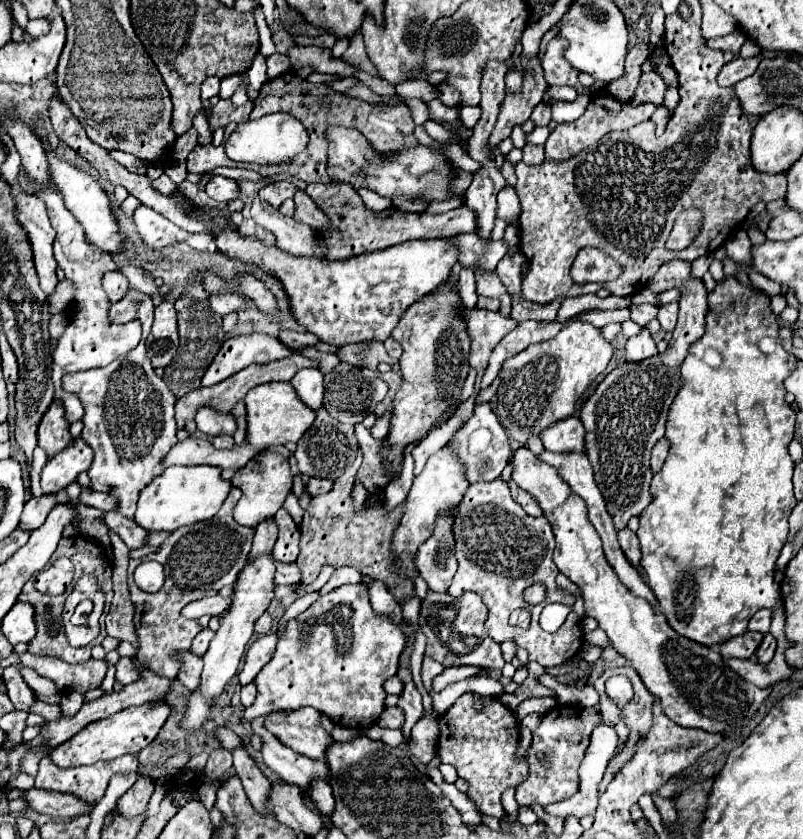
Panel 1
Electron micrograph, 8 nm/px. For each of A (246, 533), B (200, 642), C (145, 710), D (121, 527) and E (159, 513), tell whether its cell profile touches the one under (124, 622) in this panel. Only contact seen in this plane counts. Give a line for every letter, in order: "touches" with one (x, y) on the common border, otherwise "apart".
A: touches (132, 603)
B: apart
C: apart
D: touches (120, 538)
E: apart

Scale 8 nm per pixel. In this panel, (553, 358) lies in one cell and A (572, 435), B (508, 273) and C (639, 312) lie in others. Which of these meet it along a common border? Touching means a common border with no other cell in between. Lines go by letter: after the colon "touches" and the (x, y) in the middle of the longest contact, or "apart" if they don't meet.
A: touches (556, 422)
B: apart
C: apart

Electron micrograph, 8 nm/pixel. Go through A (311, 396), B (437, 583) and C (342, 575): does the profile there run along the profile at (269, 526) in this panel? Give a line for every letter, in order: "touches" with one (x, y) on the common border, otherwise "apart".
A: apart
B: apart
C: apart

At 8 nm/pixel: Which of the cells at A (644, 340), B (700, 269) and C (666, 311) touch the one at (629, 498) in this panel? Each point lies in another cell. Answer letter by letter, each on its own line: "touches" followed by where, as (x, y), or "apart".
A: touches (640, 360)
B: touches (691, 274)
C: touches (677, 316)

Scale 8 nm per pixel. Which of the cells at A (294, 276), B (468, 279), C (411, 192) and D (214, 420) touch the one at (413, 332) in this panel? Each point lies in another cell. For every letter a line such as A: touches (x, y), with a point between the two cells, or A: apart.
A: touches (416, 302)
B: touches (457, 292)
C: apart
D: apart

